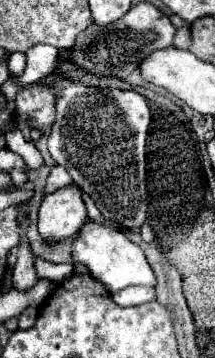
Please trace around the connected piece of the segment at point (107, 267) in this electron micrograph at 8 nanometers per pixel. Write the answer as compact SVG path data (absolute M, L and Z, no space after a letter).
M91 217L85 219L81 229L77 231L77 237L73 241L71 249L73 263L85 265L95 279L99 279L111 293L129 287L129 285L155 285L155 275L141 251L135 243L131 243L123 231L115 225L103 225L99 221L93 221Z

